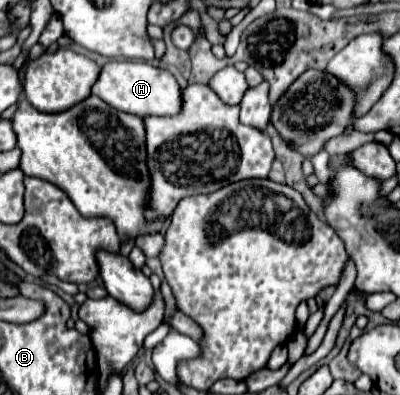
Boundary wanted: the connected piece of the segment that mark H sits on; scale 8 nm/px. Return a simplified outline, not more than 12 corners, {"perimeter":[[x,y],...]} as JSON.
{"perimeter":[[108,62],[92,94],[112,108],[176,116],[182,88],[148,62]]}

